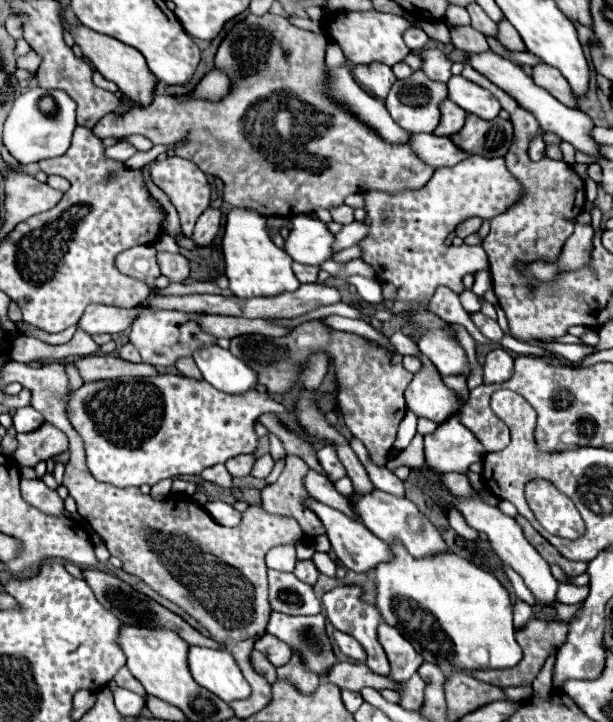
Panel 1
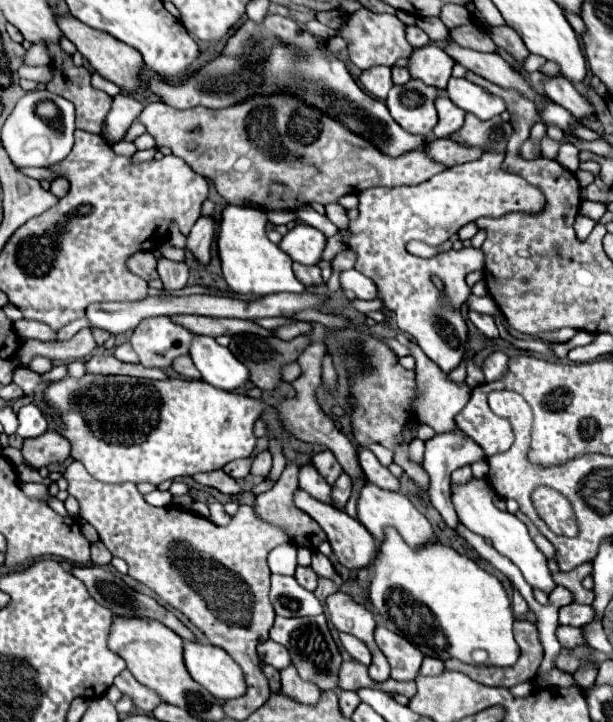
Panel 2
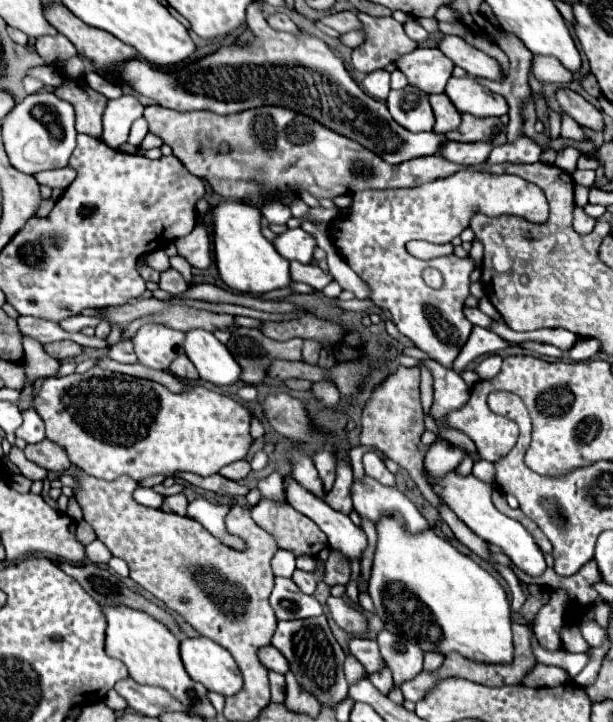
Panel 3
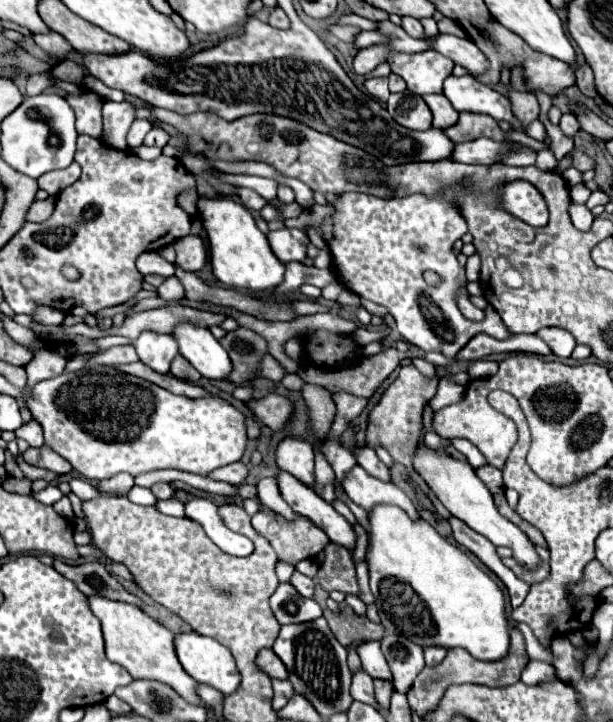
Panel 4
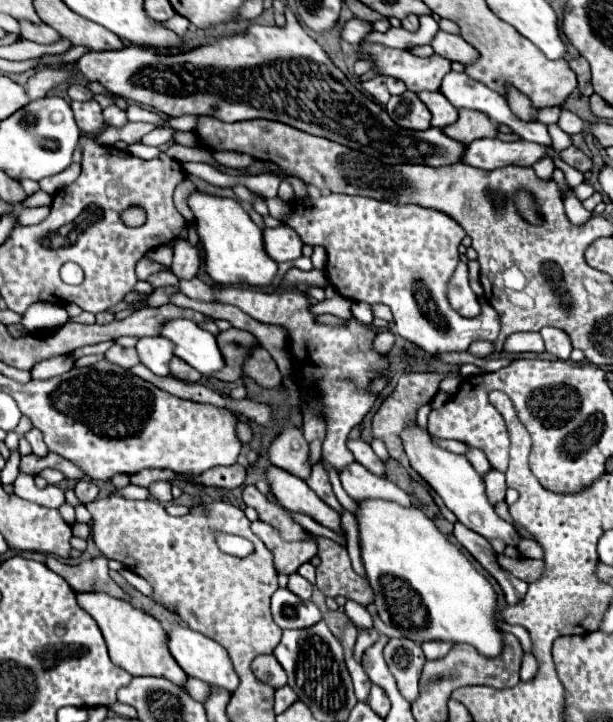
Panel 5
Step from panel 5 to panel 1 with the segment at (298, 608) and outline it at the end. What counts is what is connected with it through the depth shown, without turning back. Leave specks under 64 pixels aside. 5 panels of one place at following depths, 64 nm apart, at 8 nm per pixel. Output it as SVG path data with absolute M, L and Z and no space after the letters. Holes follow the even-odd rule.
M268 570L270 580L270 604L276 612L300 616L300 614L320 614L322 602L316 598L314 590L300 582L292 572Z

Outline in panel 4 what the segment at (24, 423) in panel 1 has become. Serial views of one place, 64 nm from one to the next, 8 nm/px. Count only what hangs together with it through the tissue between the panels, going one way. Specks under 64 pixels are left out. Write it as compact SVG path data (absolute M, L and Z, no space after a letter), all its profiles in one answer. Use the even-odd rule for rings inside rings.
M30 420L28 424L20 426L16 430L16 438L24 438L32 448L40 448L40 444L44 444L44 438L42 438L42 428L36 420Z

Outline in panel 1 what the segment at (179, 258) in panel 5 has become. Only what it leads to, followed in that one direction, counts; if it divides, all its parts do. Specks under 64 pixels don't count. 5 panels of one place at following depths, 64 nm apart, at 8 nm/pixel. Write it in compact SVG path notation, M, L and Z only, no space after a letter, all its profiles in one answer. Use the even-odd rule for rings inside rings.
M208 208L206 212L202 212L202 216L196 222L194 234L192 234L192 242L196 246L200 246L200 248L208 246L214 240L214 236L218 234L218 230L220 230L220 218L222 218L220 210Z

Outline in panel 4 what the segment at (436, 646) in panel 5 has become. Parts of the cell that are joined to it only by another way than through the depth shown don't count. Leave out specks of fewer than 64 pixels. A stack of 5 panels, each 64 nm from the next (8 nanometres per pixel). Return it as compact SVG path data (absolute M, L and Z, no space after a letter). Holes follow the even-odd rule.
M424 648L424 656L426 656L426 666L436 666L444 660L446 656L446 648Z

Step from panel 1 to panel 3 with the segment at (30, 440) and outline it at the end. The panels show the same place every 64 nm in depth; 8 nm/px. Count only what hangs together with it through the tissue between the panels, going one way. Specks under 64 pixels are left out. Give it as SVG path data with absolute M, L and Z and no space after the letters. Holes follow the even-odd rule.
M42 440L38 444L28 444L24 448L24 454L30 462L34 462L46 470L52 470L52 472L64 472L72 466L66 452L50 440Z

